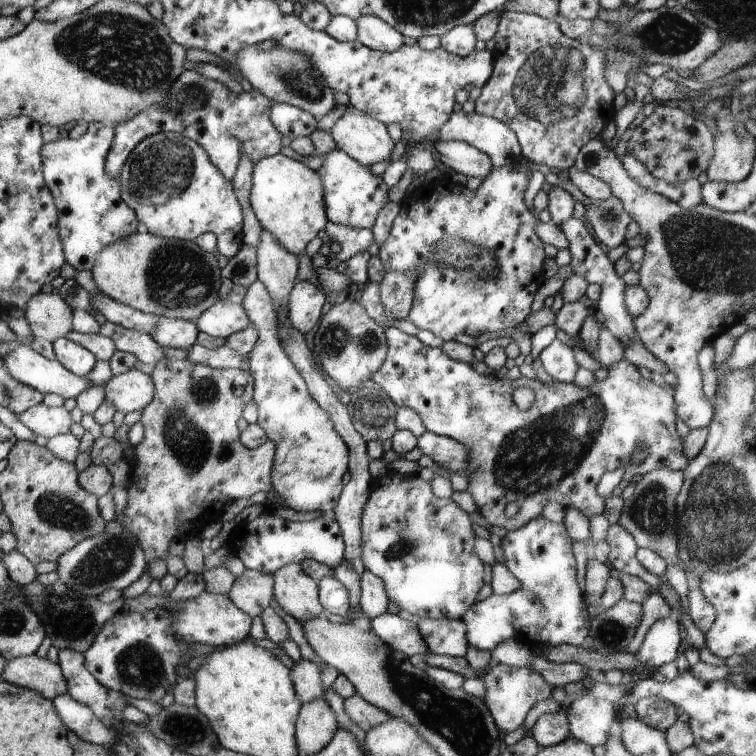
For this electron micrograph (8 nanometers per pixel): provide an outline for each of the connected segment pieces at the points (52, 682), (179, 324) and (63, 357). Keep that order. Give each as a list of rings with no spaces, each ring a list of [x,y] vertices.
[[[37,655],[10,659],[5,664],[1,678],[10,684],[39,692],[48,700],[63,695],[69,688],[60,665]]]
[[[160,317],[155,331],[150,335],[161,347],[164,348],[181,348],[188,350],[197,346],[198,334],[200,331],[195,321],[187,321],[184,319],[169,319],[168,317]]]
[[[60,337],[52,342],[56,360],[65,366],[72,374],[85,377],[94,368],[97,358],[83,345],[76,344],[66,337]]]

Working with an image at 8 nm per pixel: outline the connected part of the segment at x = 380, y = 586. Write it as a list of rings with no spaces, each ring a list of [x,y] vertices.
[[[366,570],[361,574],[361,609],[367,614],[369,619],[378,618],[384,613],[388,613],[388,602],[386,585],[383,580]]]

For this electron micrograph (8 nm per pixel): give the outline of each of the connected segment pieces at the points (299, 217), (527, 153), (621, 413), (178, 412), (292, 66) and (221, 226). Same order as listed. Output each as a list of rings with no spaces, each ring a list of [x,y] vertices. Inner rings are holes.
[[[282,153],[262,158],[253,165],[252,188],[249,201],[264,229],[269,230],[286,250],[296,256],[304,253],[310,240],[326,224],[326,196],[322,192],[320,172],[310,170],[304,163]]]
[[[503,11],[493,38],[495,44],[492,50],[494,71],[492,71],[491,78],[488,79],[488,82],[484,84],[480,96],[475,100],[475,111],[478,114],[495,118],[507,124],[516,133],[519,145],[521,146],[521,157],[524,163],[531,164],[534,162],[534,164],[546,164],[550,168],[556,168],[554,170],[564,170],[574,166],[575,158],[580,148],[592,139],[600,138],[602,128],[606,126],[607,122],[614,120],[615,117],[614,97],[617,91],[606,78],[606,53],[590,45],[582,44],[579,40],[572,40],[571,37],[564,34],[557,20],[548,19],[536,13],[525,13],[524,11]]]
[[[386,327],[385,332],[390,352],[371,380],[378,383],[399,407],[415,410],[428,431],[462,441],[469,448],[469,470],[465,473],[469,482],[467,491],[475,500],[477,510],[491,525],[515,531],[540,517],[544,505],[552,501],[560,502],[565,508],[576,507],[590,520],[604,512],[604,498],[596,492],[596,484],[606,470],[624,470],[621,482],[611,493],[618,496],[634,476],[646,475],[667,465],[673,465],[676,471],[683,471],[688,466],[689,458],[683,453],[683,438],[676,432],[675,388],[642,377],[639,367],[626,359],[606,366],[606,376],[587,387],[576,383],[547,384],[516,374],[499,379],[494,374],[479,374],[472,365],[452,360],[442,348],[430,347],[396,327]],[[523,386],[535,392],[535,403],[528,410],[520,410],[512,397],[512,390]],[[640,437],[646,442],[649,454],[644,462],[634,465],[630,457]],[[508,504],[520,508],[514,518],[504,512]]]
[[[162,357],[150,374],[155,393],[152,402],[143,409],[140,422],[143,424],[142,442],[134,447],[133,464],[130,468],[127,486],[128,502],[123,512],[114,520],[125,528],[136,540],[146,557],[146,562],[153,560],[166,562],[168,542],[180,538],[176,530],[176,516],[196,518],[210,510],[222,512],[228,502],[249,499],[256,492],[268,492],[273,489],[271,471],[274,469],[275,444],[272,441],[249,449],[238,438],[236,422],[242,418],[244,406],[252,400],[252,386],[255,377],[240,368],[213,369],[203,364],[196,364],[188,359]]]
[[[248,45],[239,53],[235,67],[240,69],[242,77],[247,79],[254,89],[266,95],[273,103],[286,103],[309,112],[320,119],[334,110],[334,93],[325,78],[313,67],[311,58],[276,46],[271,50],[258,52],[258,45]]]
[[[161,132],[144,138],[128,156],[118,176],[121,197],[131,205],[149,232],[167,239],[192,241],[200,234],[214,232],[217,236],[216,254],[227,259],[236,256],[242,246],[243,216],[240,200],[236,200],[234,185],[210,162],[206,151],[195,140],[178,133]]]

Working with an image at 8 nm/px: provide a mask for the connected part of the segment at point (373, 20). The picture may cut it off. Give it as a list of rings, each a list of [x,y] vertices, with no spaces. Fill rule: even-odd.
[[[362,15],[355,21],[358,27],[357,40],[368,48],[392,52],[404,45],[402,34],[377,16]]]

